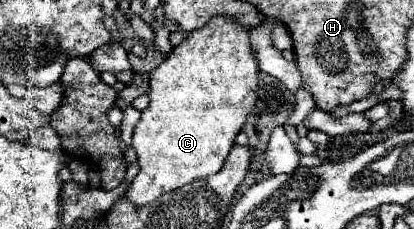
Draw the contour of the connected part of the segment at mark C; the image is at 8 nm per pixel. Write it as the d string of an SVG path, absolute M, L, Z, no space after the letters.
M217 16L211 26L189 32L173 52L149 74L149 106L133 130L139 174L125 198L143 208L161 194L219 172L235 144L235 136L253 110L257 94L257 60L249 46L249 30Z

